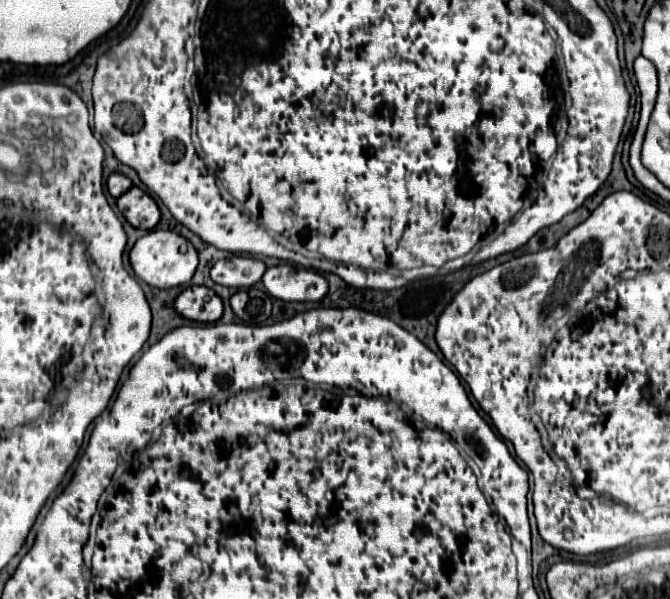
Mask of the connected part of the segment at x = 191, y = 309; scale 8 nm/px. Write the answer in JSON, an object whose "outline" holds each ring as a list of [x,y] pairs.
{"outline":[[[189,286],[173,302],[175,310],[195,322],[217,322],[223,314],[221,298],[207,286]]]}

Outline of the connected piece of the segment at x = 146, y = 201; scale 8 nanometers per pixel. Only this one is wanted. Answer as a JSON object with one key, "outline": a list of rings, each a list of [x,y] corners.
{"outline":[[[133,186],[123,196],[119,196],[117,206],[125,216],[125,220],[135,228],[153,230],[161,220],[161,210],[157,202],[137,186]]]}

